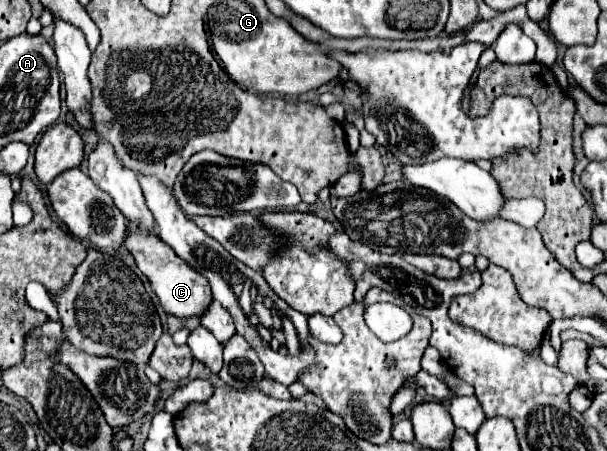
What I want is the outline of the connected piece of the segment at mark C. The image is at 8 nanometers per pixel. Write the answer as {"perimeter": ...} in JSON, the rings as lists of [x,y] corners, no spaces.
{"perimeter":[[[130,224],[124,246],[132,252],[140,272],[146,274],[154,294],[160,298],[162,308],[170,316],[186,320],[186,318],[202,318],[202,314],[208,312],[208,306],[214,302],[208,280],[202,274],[198,274],[196,270],[192,270],[192,266],[188,266],[182,258],[178,258],[174,254],[174,250],[168,248],[168,244],[164,244],[160,238],[156,238],[156,234],[148,234],[148,232],[136,228],[134,224]]]}

